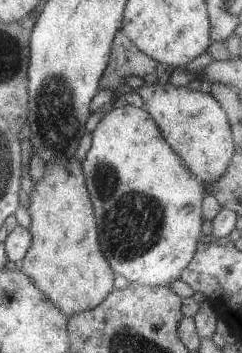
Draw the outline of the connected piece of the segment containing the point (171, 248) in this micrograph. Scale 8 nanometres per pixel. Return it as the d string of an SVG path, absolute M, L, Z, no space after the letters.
M129 104L115 105L109 113L103 116L95 129L90 133L90 146L80 164L82 165L89 199L91 200L93 211L95 211L94 218L99 247L112 271L125 277L128 282L140 283L141 285L166 286L168 283L175 281L181 271L183 271L183 268L191 261L198 239L203 235L201 232L201 224L204 222L201 218L201 200L205 196L205 191L202 181L183 165L181 158L167 145L152 117L143 107L137 108Z

